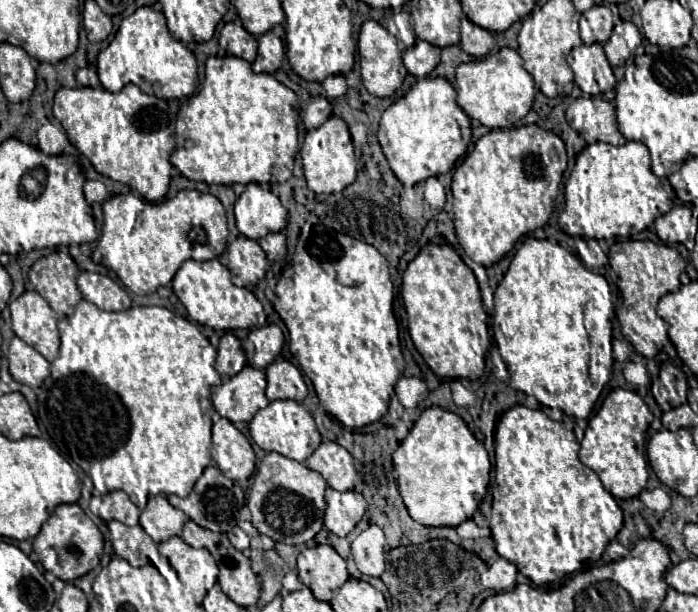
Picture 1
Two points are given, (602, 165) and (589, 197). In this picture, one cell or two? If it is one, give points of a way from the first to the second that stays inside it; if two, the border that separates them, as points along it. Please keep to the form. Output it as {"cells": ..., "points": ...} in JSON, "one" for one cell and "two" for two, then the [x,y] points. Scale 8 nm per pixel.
{"cells":"one","points":[[598,182]]}

